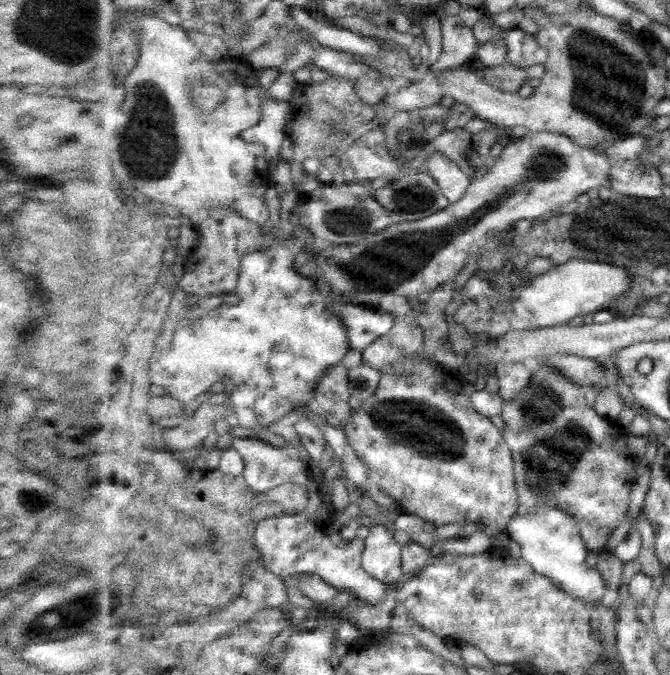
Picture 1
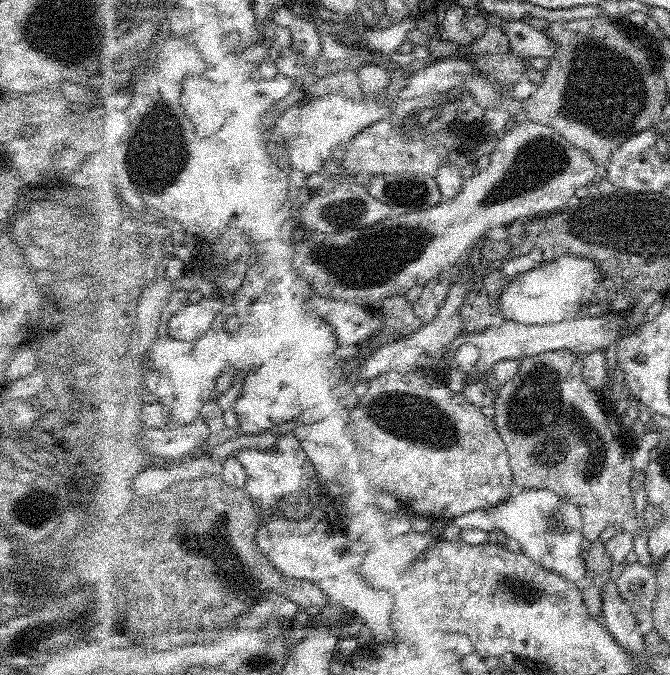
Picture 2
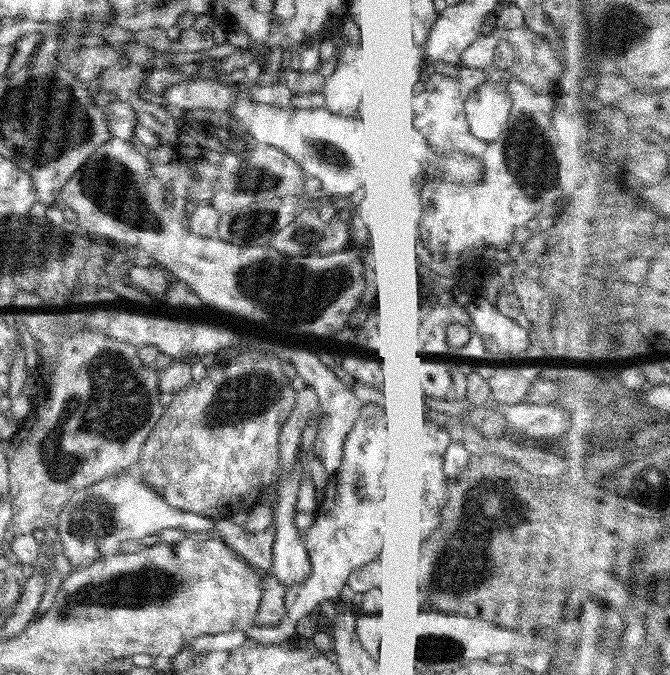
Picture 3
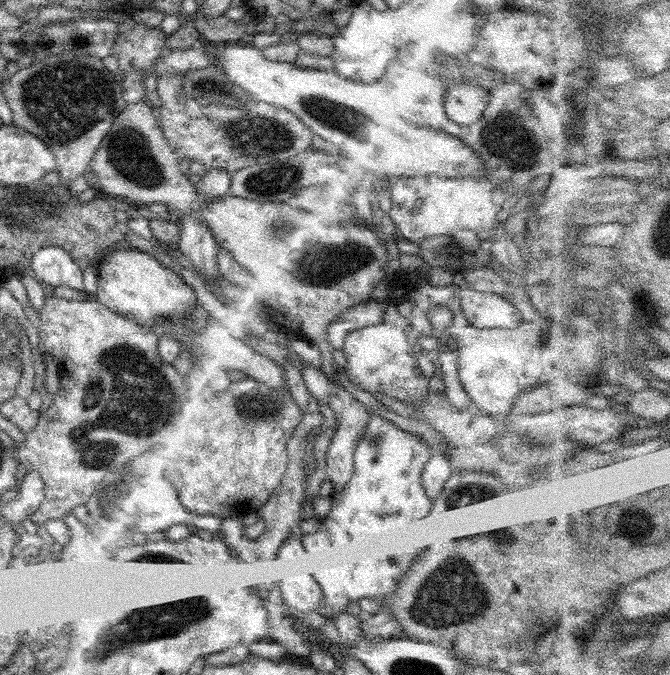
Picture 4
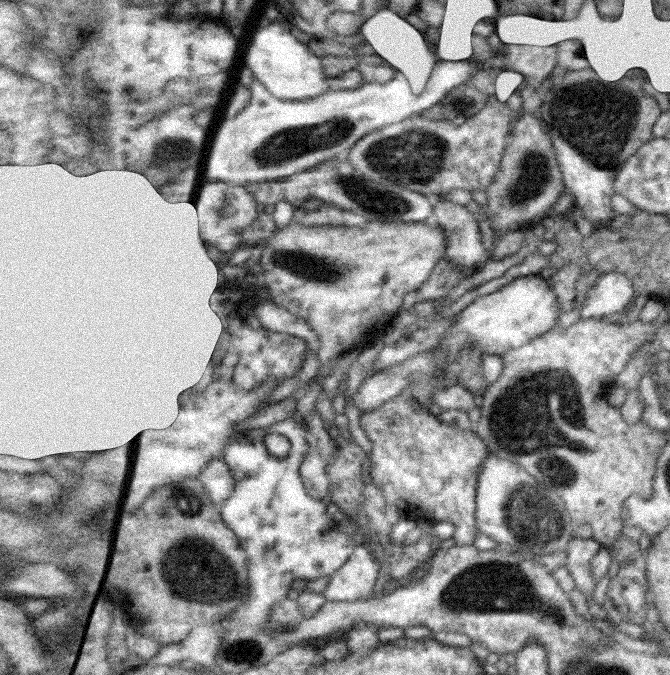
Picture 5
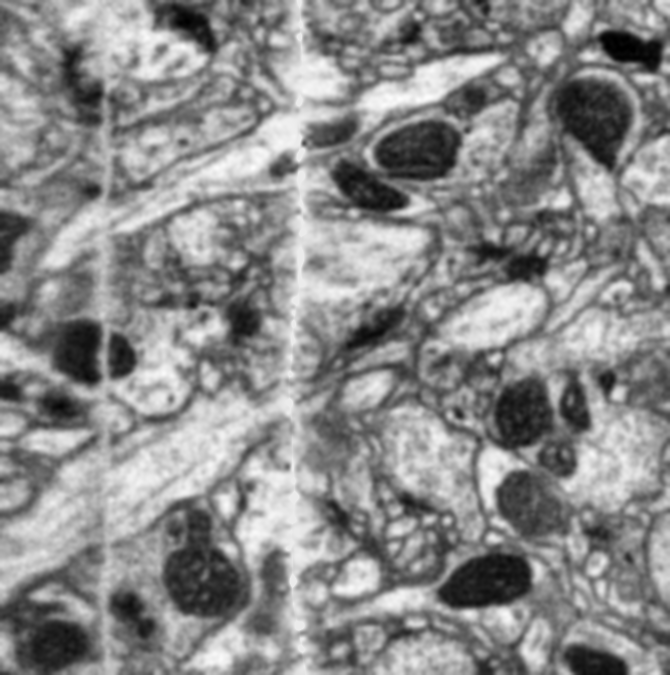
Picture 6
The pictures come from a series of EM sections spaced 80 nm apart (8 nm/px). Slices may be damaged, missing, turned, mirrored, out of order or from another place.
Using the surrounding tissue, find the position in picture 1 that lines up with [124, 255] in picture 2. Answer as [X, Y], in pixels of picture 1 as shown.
[121, 248]

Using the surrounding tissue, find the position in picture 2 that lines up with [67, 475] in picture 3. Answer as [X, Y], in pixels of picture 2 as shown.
[575, 477]

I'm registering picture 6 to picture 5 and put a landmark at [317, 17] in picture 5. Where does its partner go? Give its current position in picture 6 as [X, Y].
[336, 15]

